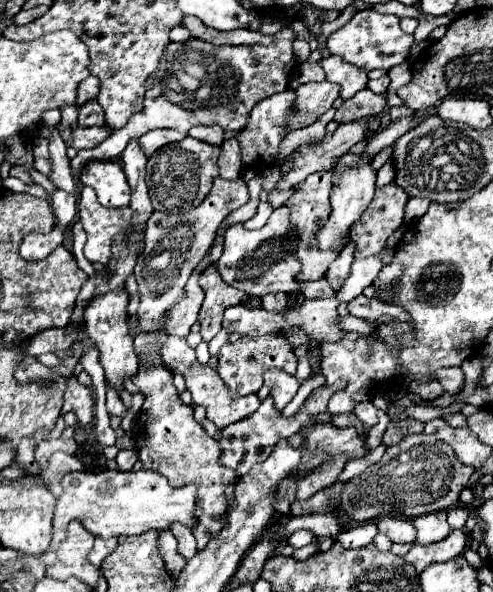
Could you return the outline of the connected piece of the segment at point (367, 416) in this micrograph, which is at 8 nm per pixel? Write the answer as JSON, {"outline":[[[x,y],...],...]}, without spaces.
{"outline":[[[363,401],[363,403],[357,403],[353,413],[357,415],[357,419],[369,429],[373,425],[377,425],[377,407],[371,403],[371,401]]]}

